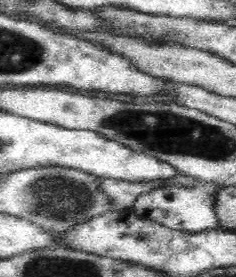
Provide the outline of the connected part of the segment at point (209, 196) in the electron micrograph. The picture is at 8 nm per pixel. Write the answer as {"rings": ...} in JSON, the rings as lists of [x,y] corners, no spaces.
{"rings":[[[201,182],[199,187],[165,186],[142,193],[133,204],[132,211],[142,219],[151,219],[167,228],[191,233],[219,227],[213,208],[217,185]]]}

